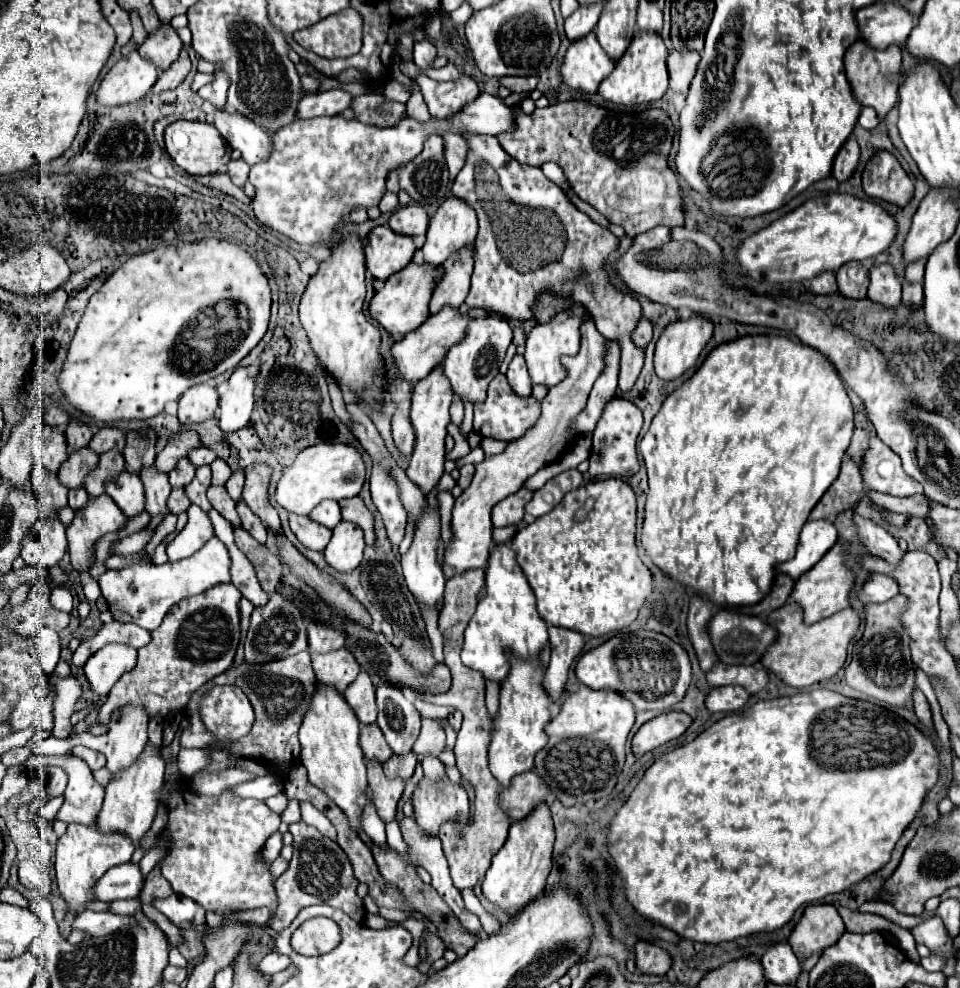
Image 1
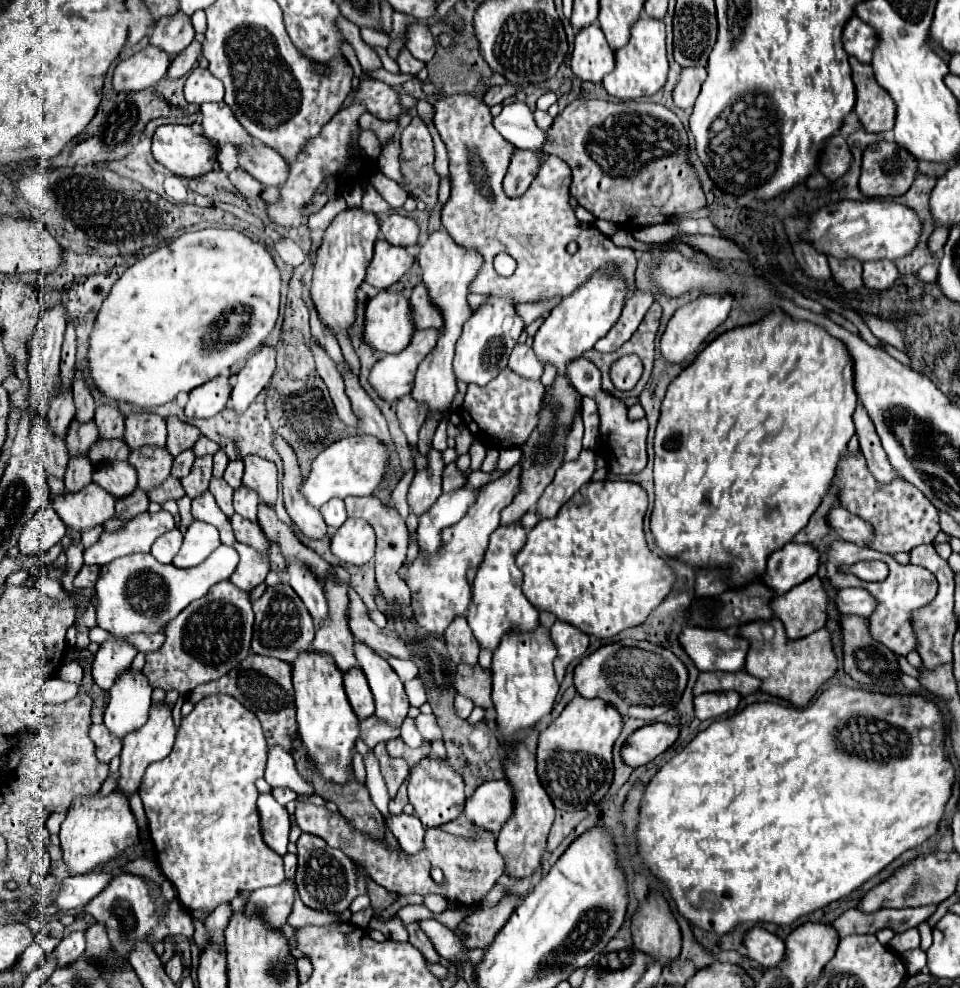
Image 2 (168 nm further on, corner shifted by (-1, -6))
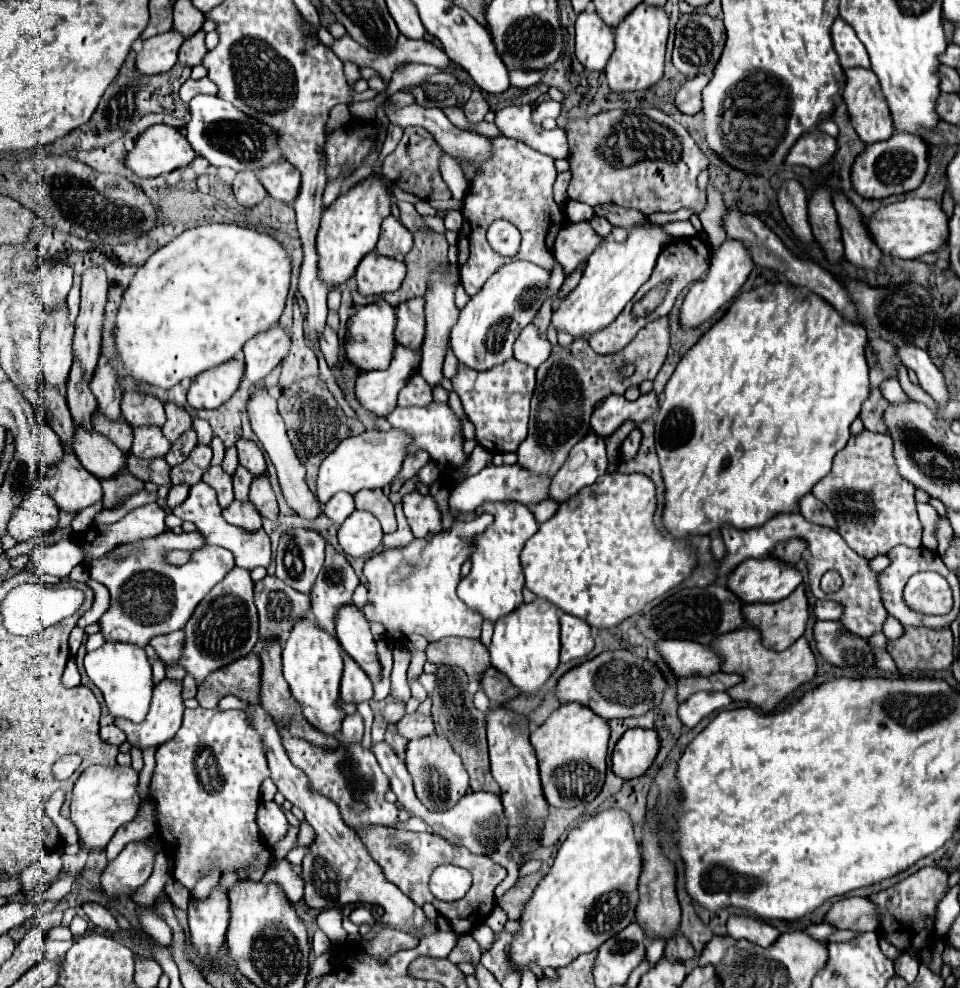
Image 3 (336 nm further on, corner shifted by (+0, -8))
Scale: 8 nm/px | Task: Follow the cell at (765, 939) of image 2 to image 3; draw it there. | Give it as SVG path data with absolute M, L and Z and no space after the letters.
M731 916L727 920L727 932L735 940L749 940L759 946L771 946L779 938L779 930L769 926L767 922L753 920L749 916Z

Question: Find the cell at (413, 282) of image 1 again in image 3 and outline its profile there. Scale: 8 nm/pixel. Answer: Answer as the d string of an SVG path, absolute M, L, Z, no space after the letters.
M377 298L375 302L363 306L357 310L357 314L353 314L349 318L349 332L345 338L345 352L347 358L361 370L385 370L393 358L397 340L395 340L395 324L397 324L397 316L395 310L383 300Z

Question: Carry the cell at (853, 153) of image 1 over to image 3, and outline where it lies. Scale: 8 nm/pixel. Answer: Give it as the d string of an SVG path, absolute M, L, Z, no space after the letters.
M813 130L797 140L793 150L787 154L785 162L807 166L809 170L819 170L833 158L835 150L837 150L835 138L827 136L821 130Z

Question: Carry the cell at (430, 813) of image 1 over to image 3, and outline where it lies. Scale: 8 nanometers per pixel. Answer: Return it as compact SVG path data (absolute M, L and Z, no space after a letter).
M429 736L421 740L411 740L407 744L407 758L405 758L407 770L413 778L415 794L417 798L429 808L429 810L447 810L469 790L469 778L461 764L461 758L453 752L451 744L447 740L441 740L441 736Z

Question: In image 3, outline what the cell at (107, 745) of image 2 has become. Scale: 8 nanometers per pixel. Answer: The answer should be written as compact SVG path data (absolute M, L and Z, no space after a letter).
M111 724L111 726L101 728L101 740L105 740L107 744L113 744L113 746L121 746L125 742L125 734L115 724Z

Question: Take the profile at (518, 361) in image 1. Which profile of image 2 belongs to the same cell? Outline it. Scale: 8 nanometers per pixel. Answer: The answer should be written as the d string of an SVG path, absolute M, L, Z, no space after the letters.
M516 344L514 346L508 366L516 374L520 374L524 378L532 378L532 380L538 380L544 372L542 362L538 362L538 356L534 354L532 346L528 346L528 344Z

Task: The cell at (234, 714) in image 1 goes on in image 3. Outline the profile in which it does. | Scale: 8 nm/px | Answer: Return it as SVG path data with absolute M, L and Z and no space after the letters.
M201 706L195 710L185 710L183 726L179 728L177 736L165 744L165 748L157 748L149 796L155 806L159 834L163 840L167 840L173 854L173 878L189 892L195 888L195 882L207 876L213 864L217 864L219 872L223 874L225 870L237 872L245 864L265 864L265 868L269 868L275 862L273 854L263 846L255 822L259 788L267 774L269 766L265 744L243 710L205 710Z

